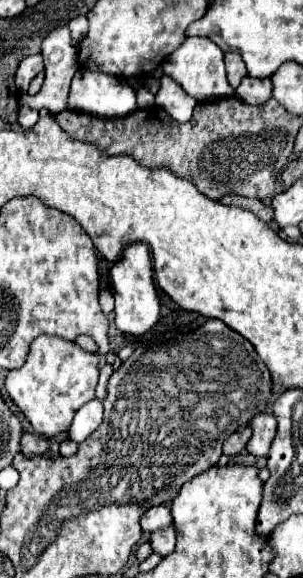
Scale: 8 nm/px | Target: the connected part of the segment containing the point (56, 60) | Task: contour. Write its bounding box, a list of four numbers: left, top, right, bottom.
[21,25,79,115]

